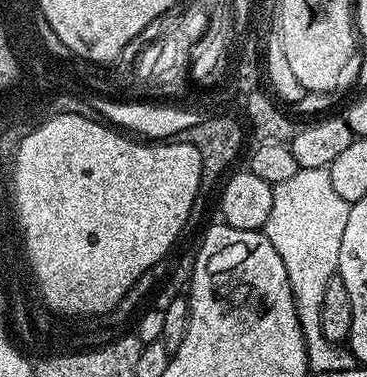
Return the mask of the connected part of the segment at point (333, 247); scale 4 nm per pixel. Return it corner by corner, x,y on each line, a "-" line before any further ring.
300,168
288,181
272,185
272,193
274,203
262,231
286,262
290,290
296,300
324,292
330,278
337,275
338,249
342,247
342,230
346,230
350,207
346,198
334,191
326,168

